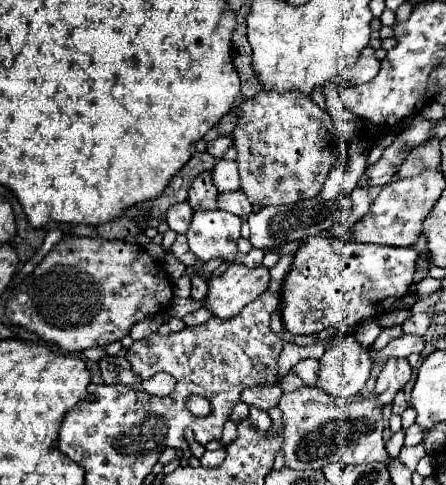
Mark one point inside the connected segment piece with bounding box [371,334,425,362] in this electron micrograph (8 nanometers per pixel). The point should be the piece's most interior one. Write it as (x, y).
(401, 347)

